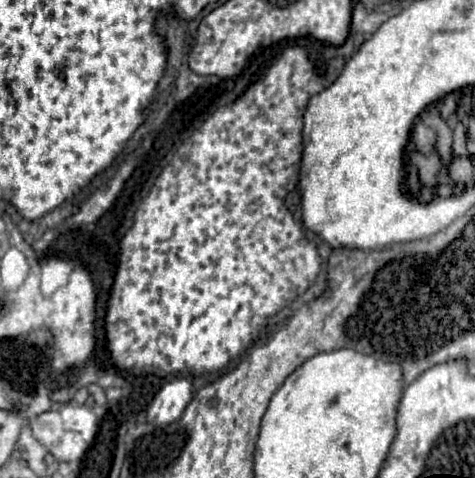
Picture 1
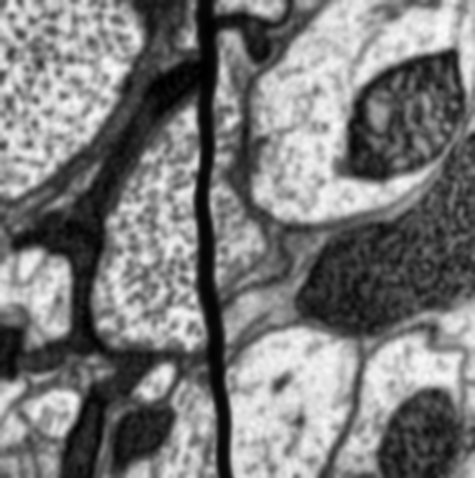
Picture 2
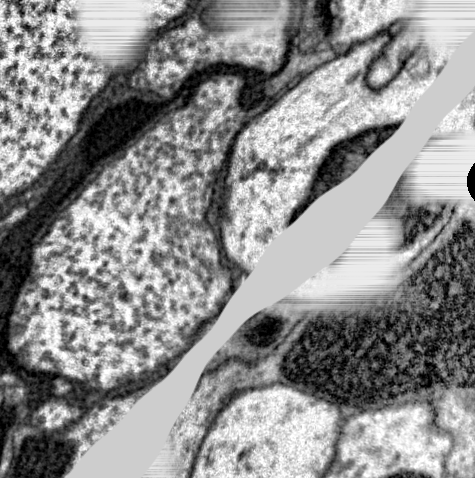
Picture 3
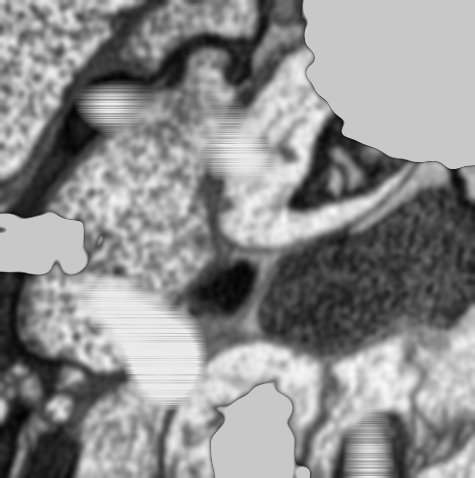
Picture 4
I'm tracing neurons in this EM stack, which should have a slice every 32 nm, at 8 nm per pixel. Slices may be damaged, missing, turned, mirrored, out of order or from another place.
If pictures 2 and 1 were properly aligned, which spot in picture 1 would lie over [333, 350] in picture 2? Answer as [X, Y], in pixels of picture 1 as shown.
[378, 374]

